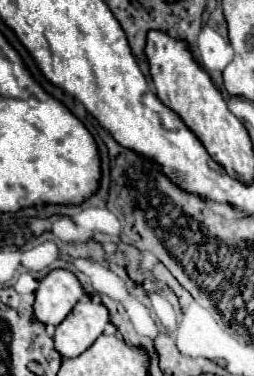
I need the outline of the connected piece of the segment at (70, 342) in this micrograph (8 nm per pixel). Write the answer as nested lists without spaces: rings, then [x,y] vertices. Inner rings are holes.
[[[82,297],[70,315],[56,327],[54,349],[62,359],[72,359],[84,353],[108,325],[108,311],[96,299]]]

